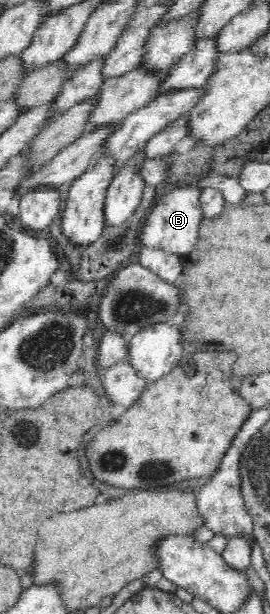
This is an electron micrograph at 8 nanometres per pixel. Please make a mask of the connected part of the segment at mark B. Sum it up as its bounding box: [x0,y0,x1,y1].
[141,184,203,255]

